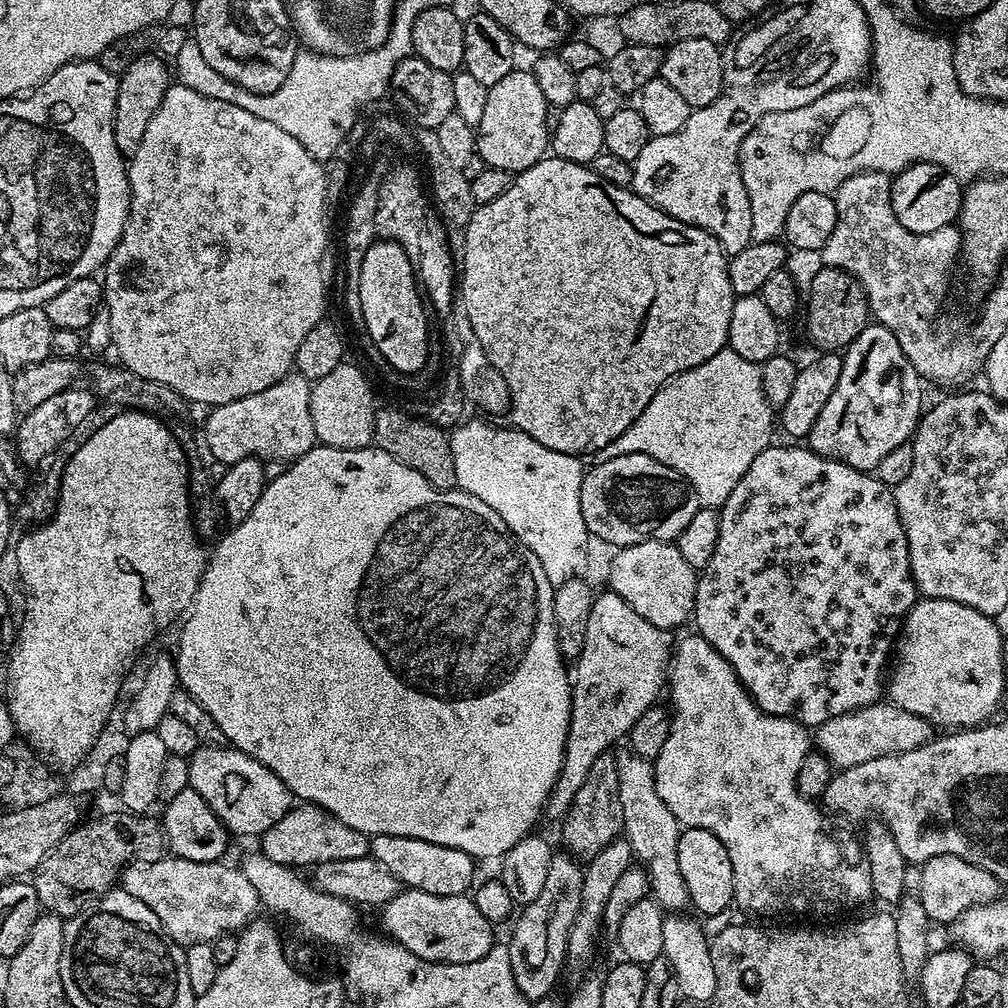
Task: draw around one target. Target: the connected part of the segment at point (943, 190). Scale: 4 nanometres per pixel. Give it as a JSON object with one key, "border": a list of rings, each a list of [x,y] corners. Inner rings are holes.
{"border":[[[918,162],[895,173],[892,181],[892,209],[894,218],[914,234],[945,231],[957,223],[960,203],[964,201],[964,188],[955,171],[940,164]]]}

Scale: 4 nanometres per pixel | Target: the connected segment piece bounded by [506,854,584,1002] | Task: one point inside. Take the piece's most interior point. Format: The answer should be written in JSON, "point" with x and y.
{"point":[538,947]}

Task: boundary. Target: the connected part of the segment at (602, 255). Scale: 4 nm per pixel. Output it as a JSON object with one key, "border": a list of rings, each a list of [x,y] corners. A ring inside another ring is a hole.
{"border":[[[549,155],[547,158],[539,160],[534,166],[527,168],[524,172],[515,173],[512,178],[512,185],[506,190],[506,194],[494,198],[494,202],[482,204],[474,208],[469,225],[466,226],[465,254],[462,257],[464,273],[461,276],[459,273],[458,276],[458,296],[460,300],[461,298],[464,299],[462,312],[469,320],[471,335],[482,344],[486,360],[493,364],[494,369],[498,370],[499,374],[502,374],[502,378],[506,380],[506,386],[509,387],[511,423],[519,428],[520,431],[530,434],[535,440],[542,442],[542,446],[546,446],[550,450],[558,450],[571,456],[583,457],[585,455],[584,452],[599,453],[600,449],[606,447],[610,442],[614,442],[614,438],[621,436],[634,422],[634,418],[638,418],[638,414],[642,414],[642,410],[646,410],[650,398],[654,398],[654,394],[669,378],[682,374],[702,362],[706,362],[706,358],[714,358],[714,354],[718,354],[726,347],[728,331],[730,330],[730,318],[732,317],[732,305],[734,303],[734,293],[730,286],[730,278],[728,277],[728,262],[729,257],[726,255],[725,245],[719,244],[706,230],[666,214],[657,204],[650,203],[649,200],[642,198],[637,192],[633,192],[631,188],[614,186],[614,182],[602,178],[587,164],[575,164],[569,160],[559,160],[556,156]]]}

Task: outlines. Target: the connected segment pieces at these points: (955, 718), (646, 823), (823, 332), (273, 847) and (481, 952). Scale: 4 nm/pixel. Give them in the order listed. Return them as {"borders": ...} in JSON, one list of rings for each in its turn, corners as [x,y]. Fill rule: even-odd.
{"borders":[[[[920,598],[902,621],[898,648],[899,644],[900,653],[897,656],[895,653],[886,680],[886,696],[891,703],[926,718],[933,726],[940,727],[941,724],[944,730],[974,728],[995,717],[992,715],[1004,696],[1006,670],[1002,666],[1002,637],[993,617],[984,616],[978,610],[962,606],[953,600]]],[[[631,750],[615,753],[618,802],[622,806],[623,839],[632,848],[632,855],[648,874],[651,899],[664,910],[684,910],[690,901],[682,870],[678,866],[678,838],[682,826],[670,814],[670,806],[662,802],[656,785],[656,769],[653,761],[644,760]]],[[[820,266],[808,284],[806,292],[806,308],[808,304],[808,336],[812,344],[821,353],[840,352],[862,334],[862,330],[870,323],[868,299],[860,289],[856,279],[840,268]]],[[[297,803],[270,830],[259,837],[259,851],[270,862],[284,864],[293,870],[311,869],[313,866],[326,862],[339,862],[346,859],[362,859],[369,855],[369,837],[365,833],[346,826],[334,814],[330,814],[317,804]]],[[[408,888],[383,905],[384,928],[391,939],[418,958],[432,963],[478,962],[494,947],[494,925],[474,906],[471,895],[439,896]],[[388,931],[388,932],[387,932]]]]}

